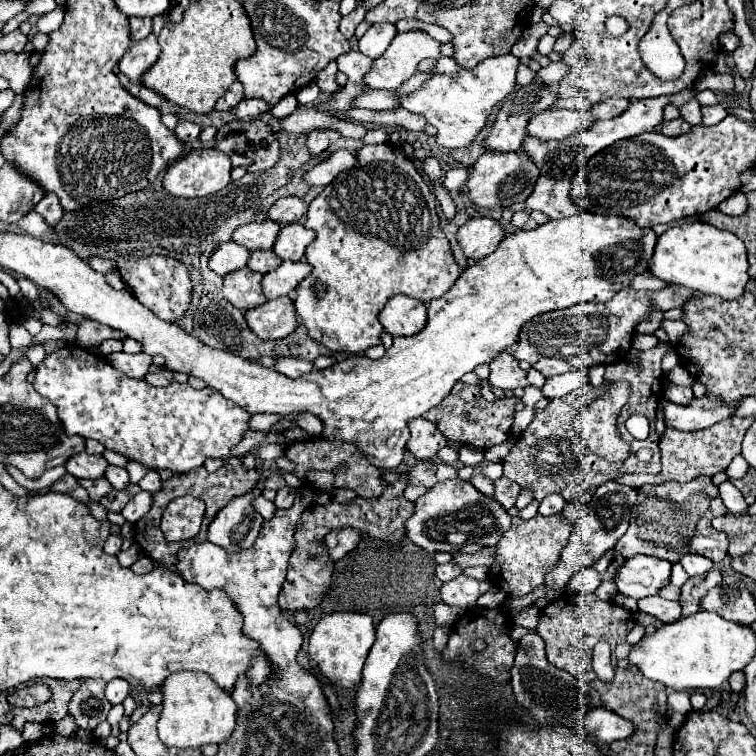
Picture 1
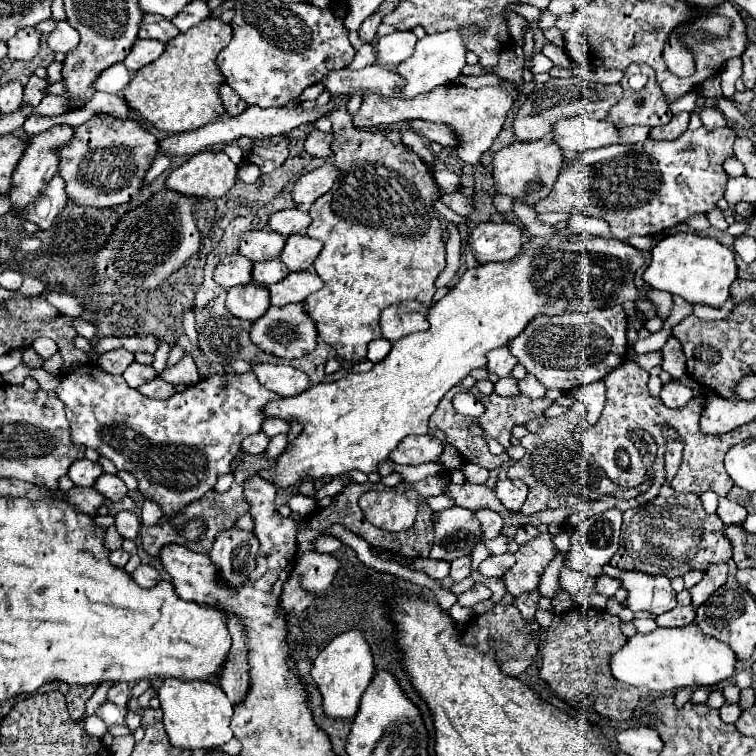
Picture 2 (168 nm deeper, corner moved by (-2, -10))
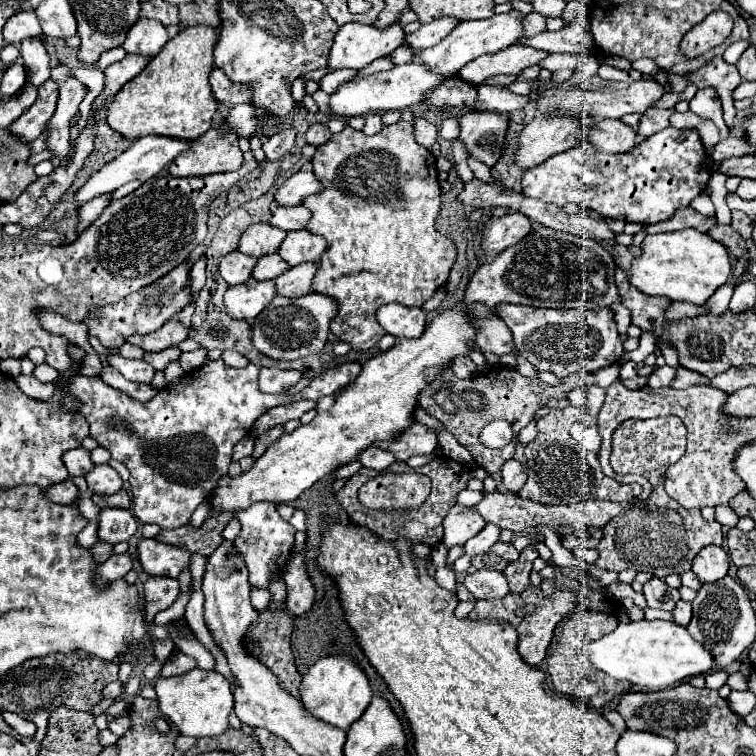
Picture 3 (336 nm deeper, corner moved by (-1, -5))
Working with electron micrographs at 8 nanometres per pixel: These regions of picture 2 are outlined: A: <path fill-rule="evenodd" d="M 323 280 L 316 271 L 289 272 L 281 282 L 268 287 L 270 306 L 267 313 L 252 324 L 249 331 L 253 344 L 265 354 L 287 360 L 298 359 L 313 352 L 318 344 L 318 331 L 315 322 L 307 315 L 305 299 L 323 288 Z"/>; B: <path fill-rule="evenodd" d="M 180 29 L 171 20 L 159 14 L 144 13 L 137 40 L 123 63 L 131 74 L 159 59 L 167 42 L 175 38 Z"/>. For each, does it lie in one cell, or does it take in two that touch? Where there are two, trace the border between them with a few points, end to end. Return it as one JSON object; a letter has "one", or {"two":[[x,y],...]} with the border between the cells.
{"A":{"two":[[303,303],[293,302],[280,306],[272,305]]},"B":{"two":[[138,37],[158,39],[165,45]]}}

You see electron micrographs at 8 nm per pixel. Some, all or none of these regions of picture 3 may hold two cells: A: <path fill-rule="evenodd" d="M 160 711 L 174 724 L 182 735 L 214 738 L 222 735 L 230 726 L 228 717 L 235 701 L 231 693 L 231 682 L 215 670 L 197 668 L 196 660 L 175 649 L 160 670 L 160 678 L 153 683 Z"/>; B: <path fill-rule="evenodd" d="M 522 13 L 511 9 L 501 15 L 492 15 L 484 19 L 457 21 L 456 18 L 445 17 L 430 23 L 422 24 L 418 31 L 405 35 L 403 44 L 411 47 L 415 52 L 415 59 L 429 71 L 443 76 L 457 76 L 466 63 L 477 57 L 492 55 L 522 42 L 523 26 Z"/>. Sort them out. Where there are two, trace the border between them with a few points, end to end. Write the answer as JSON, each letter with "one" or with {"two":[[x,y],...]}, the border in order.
{"A":{"two":[[196,668],[179,674],[160,677]]},"B":{"two":[[459,22],[438,42],[415,52]]}}

